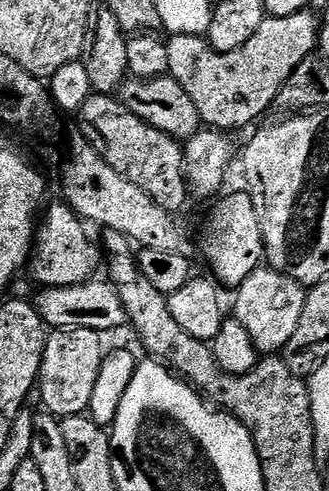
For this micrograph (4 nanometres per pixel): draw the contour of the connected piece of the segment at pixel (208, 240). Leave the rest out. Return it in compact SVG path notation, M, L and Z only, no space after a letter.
M242 190L225 195L223 194L213 204L215 207L211 209L210 216L206 219L206 228L202 231L202 243L200 239L200 251L201 254L202 251L206 254L206 259L214 270L213 278L219 284L227 283L230 289L236 289L263 262L264 248L260 221L256 217L256 209L252 205L250 194Z

